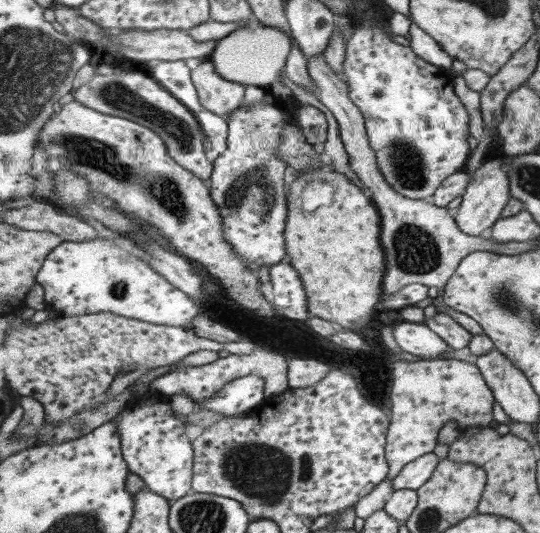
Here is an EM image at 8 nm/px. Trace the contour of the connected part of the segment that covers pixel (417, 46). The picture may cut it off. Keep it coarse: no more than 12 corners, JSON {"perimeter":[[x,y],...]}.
{"perimeter":[[415,23],[409,46],[426,62],[448,69],[453,61]]}

